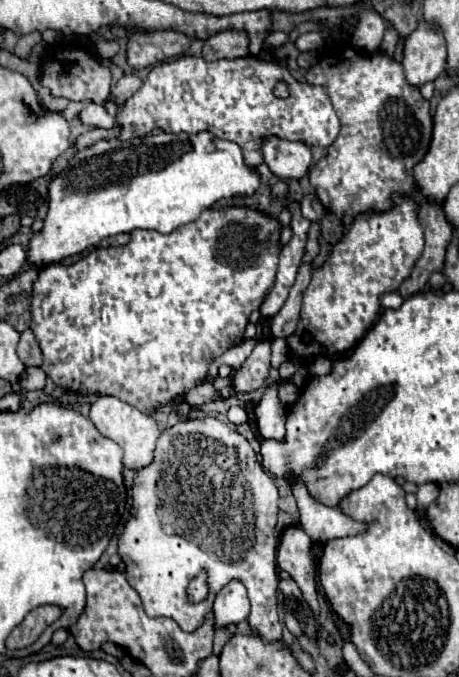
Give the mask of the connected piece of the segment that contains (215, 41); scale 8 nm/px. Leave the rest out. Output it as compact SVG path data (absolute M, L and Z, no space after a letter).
M224 30L210 36L204 42L204 60L222 60L222 58L242 58L246 52L248 36L238 30Z

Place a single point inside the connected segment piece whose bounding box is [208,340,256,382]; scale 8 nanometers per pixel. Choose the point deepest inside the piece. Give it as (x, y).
(235, 357)

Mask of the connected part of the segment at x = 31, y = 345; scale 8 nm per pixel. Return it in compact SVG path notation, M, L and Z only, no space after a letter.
M24 330L20 334L18 356L26 366L40 366L42 364L42 352L40 352L40 346L38 346L32 330Z

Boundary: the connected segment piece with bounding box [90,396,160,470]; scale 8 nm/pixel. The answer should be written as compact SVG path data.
M98 396L90 408L90 420L98 428L98 432L110 440L114 440L124 450L124 468L142 470L154 460L154 446L160 434L152 416L142 414L138 408L114 398L114 396Z

